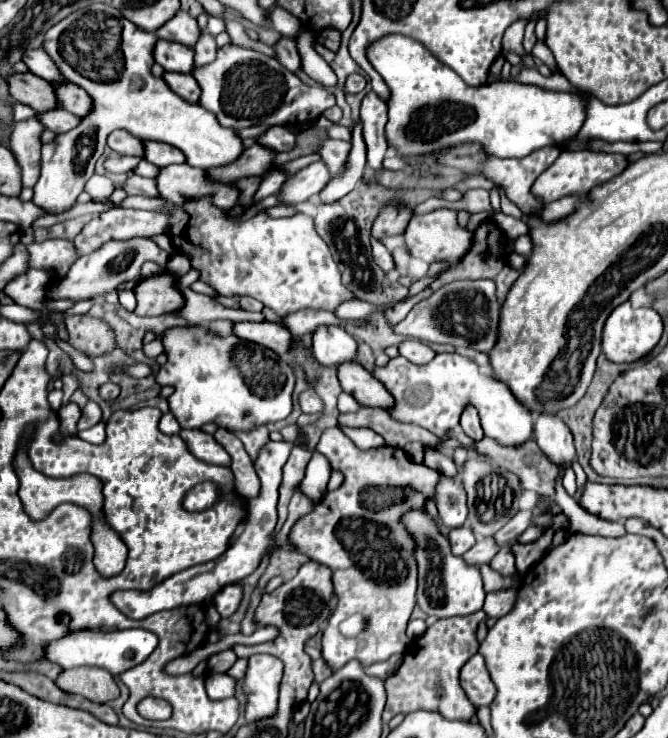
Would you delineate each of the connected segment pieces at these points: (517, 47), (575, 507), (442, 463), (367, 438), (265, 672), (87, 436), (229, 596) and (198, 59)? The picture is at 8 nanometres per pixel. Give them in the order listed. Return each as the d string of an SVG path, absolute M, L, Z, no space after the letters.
M515 20L507 30L505 30L505 36L503 36L503 50L505 52L517 52L519 56L523 56L523 30L525 30L525 24L529 20Z
M557 480L557 498L555 502L563 508L563 514L569 518L569 534L601 534L601 536L625 536L625 526L619 522L605 522L587 510L583 510L569 494L565 494L561 482Z
M427 450L425 454L425 464L433 470L437 470L439 474L443 476L449 476L449 478L455 478L457 476L457 466L453 464L453 460L437 450Z
M341 428L361 450L369 450L369 448L379 448L379 446L383 446L385 444L385 440L377 434L377 432L373 432L373 430L369 430L369 428Z
M267 654L249 656L247 672L243 678L243 692L247 696L245 718L247 722L273 716L277 710L279 682L283 674L283 662Z
M99 422L99 424L95 424L93 428L89 428L89 430L85 430L85 432L79 432L77 436L79 436L81 440L89 442L89 444L103 444L103 442L105 442L105 424Z
M229 584L229 586L225 586L225 588L223 588L221 592L217 592L217 596L213 598L213 604L215 604L217 612L219 612L223 618L231 616L231 614L237 610L239 602L241 602L241 586L239 586L239 584Z
M203 34L201 40L195 44L195 68L201 68L203 64L209 64L215 58L215 38L211 34Z

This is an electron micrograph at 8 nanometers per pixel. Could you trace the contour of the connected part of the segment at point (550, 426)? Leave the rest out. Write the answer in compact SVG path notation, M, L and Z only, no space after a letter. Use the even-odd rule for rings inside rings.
M537 416L533 434L541 452L555 466L571 468L571 464L577 460L573 436L569 428L565 428L563 420L559 420L559 416Z

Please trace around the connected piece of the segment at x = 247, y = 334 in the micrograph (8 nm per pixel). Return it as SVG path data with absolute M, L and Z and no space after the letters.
M235 322L233 334L241 340L261 344L277 354L287 354L291 344L291 334L275 322Z

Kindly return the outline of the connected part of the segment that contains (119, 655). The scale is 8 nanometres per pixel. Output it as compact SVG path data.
M79 630L69 632L69 636L63 636L59 640L53 640L51 644L45 644L45 658L49 662L59 664L61 668L75 668L75 666L101 666L109 670L115 678L123 672L127 672L133 666L139 666L149 658L149 654L157 648L157 636L149 630L113 630L113 632L101 632L101 630Z

